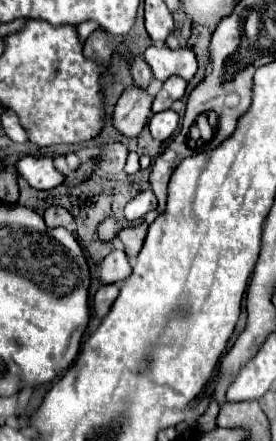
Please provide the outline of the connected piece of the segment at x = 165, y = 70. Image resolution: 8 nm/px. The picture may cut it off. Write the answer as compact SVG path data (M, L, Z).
M151 45L145 51L145 61L159 81L169 79L171 75L191 81L197 73L197 59L191 49L169 49L165 45Z

